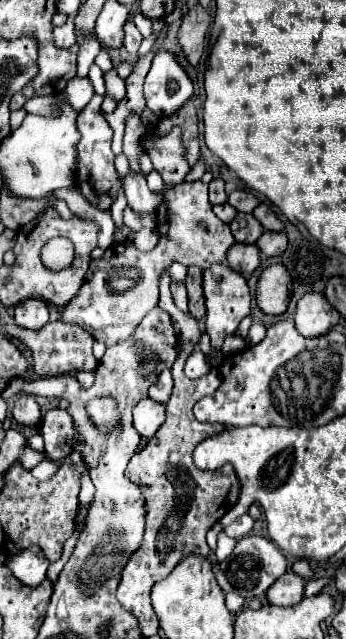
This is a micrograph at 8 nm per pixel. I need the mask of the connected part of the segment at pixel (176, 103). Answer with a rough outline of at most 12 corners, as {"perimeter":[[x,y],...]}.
{"perimeter":[[159,52],[145,78],[147,106],[175,114],[193,84],[171,52]]}

